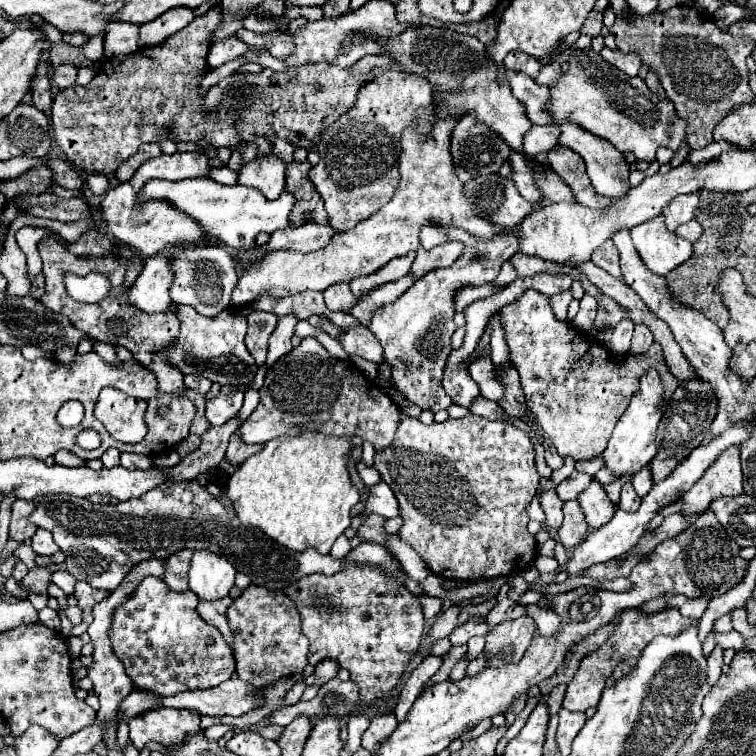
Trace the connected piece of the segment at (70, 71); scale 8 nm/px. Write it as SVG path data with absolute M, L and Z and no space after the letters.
M74 66L50 68L50 78L52 78L54 86L58 86L60 90L74 86L76 84L76 74L78 74L78 68L74 68Z

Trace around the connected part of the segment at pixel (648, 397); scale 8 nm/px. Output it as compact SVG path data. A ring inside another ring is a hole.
M650 368L640 378L640 386L638 386L636 394L632 396L630 406L626 408L626 412L618 420L618 424L614 428L614 434L608 442L608 448L602 454L604 464L614 474L618 474L618 476L624 476L626 472L636 474L646 464L650 464L650 460L656 454L656 428L658 428L658 422L662 420L662 408L664 406L666 406L666 398L664 398L664 386L662 386L660 374L658 374L658 370Z

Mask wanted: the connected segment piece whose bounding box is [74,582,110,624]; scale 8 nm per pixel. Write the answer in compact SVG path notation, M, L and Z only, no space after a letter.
M76 582L76 600L78 600L78 606L82 608L84 612L84 622L90 624L92 622L92 606L106 600L108 598L108 590L96 590L92 588L88 582Z

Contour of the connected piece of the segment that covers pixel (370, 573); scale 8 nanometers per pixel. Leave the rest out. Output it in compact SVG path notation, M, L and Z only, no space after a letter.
M348 564L344 567L344 572L336 572L332 576L310 574L306 578L300 578L298 582L290 584L284 594L296 602L298 612L302 616L302 632L310 638L308 662L316 666L324 658L338 660L340 668L346 668L350 672L350 680L360 686L358 710L366 710L366 706L374 698L386 696L396 686L400 686L412 658L418 652L424 634L424 614L420 600L410 594L404 586L384 576L378 566Z

